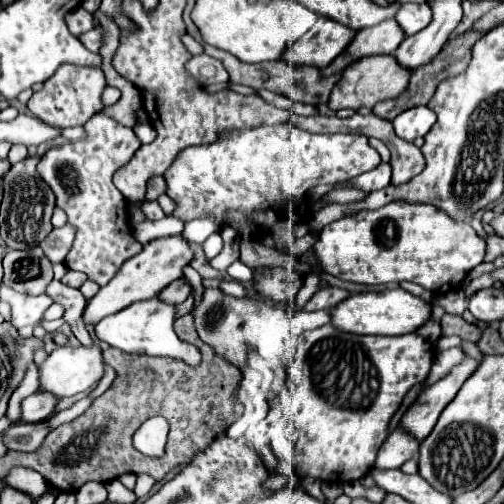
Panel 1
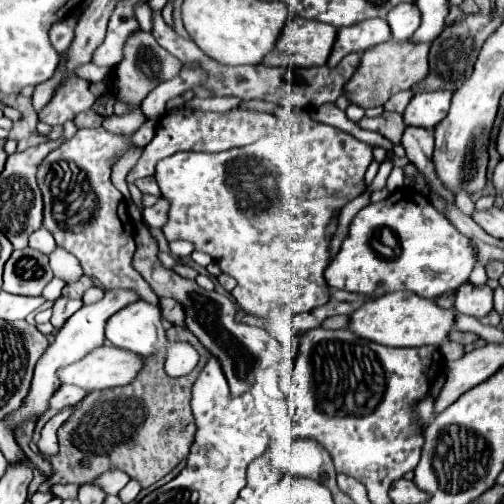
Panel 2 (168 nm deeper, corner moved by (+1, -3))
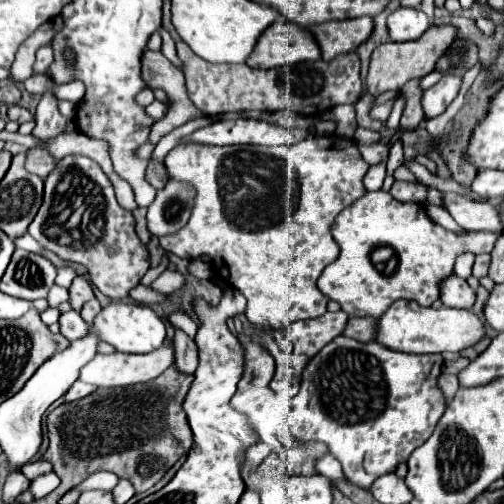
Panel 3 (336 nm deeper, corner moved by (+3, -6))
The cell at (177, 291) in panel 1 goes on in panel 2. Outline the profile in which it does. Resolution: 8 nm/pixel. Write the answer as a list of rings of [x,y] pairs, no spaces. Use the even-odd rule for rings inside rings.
[[[162,298],[162,300],[160,300],[160,310],[162,310],[162,316],[164,316],[170,324],[174,324],[174,326],[186,326],[186,324],[184,324],[184,310],[182,310],[182,306],[180,306],[176,300],[172,300],[172,298]]]

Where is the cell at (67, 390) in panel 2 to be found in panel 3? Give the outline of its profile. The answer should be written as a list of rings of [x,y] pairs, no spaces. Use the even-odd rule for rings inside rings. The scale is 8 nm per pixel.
[[[76,381],[76,383],[74,383],[74,385],[68,389],[68,393],[64,395],[64,401],[66,401],[66,403],[70,403],[70,401],[76,401],[76,399],[82,399],[82,397],[90,395],[94,389],[96,389],[96,387],[90,387],[88,383]]]

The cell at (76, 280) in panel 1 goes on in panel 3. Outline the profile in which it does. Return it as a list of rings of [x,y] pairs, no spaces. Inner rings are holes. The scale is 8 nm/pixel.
[[[78,275],[74,281],[72,281],[72,285],[70,285],[70,305],[72,305],[72,309],[74,311],[80,311],[82,309],[82,305],[86,303],[86,301],[90,301],[94,297],[94,291],[92,291],[92,285],[90,285],[90,281],[84,277],[84,275]]]

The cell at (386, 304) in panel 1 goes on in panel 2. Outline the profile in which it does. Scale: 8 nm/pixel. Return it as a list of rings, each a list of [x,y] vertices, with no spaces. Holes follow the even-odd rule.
[[[392,292],[386,294],[382,298],[376,300],[368,300],[364,302],[362,308],[358,308],[352,316],[350,316],[350,330],[356,336],[362,336],[366,340],[372,342],[380,342],[384,346],[396,346],[396,348],[408,348],[408,346],[442,346],[448,340],[460,342],[460,344],[472,344],[478,340],[476,334],[470,332],[458,332],[454,328],[454,320],[456,320],[456,312],[454,308],[450,310],[442,310],[434,300],[426,300],[420,298],[412,292]]]

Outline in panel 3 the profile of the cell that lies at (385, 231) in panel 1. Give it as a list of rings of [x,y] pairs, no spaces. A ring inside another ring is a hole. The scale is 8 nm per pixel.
[[[384,191],[366,193],[356,203],[346,207],[338,219],[334,221],[334,239],[340,245],[340,257],[330,263],[322,275],[318,277],[318,289],[328,297],[340,303],[342,311],[350,317],[378,317],[386,307],[396,299],[412,299],[418,301],[422,307],[430,307],[440,297],[440,283],[442,279],[454,275],[454,261],[460,253],[490,254],[498,237],[502,233],[488,231],[464,231],[461,234],[452,233],[438,223],[434,223],[420,203],[402,203],[390,197]]]

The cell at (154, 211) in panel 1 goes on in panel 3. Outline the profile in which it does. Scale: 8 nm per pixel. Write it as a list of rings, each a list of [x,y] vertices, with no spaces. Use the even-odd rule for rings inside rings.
[[[168,181],[148,209],[148,231],[156,237],[162,237],[184,227],[190,217],[192,201],[194,189],[190,185]]]

